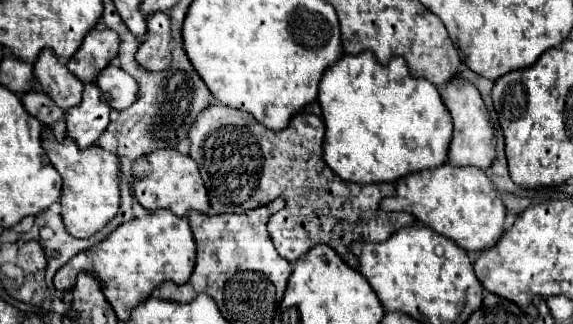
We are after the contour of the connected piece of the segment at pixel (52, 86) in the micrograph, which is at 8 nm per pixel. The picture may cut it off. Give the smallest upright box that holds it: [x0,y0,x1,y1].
[34,49,84,111]

